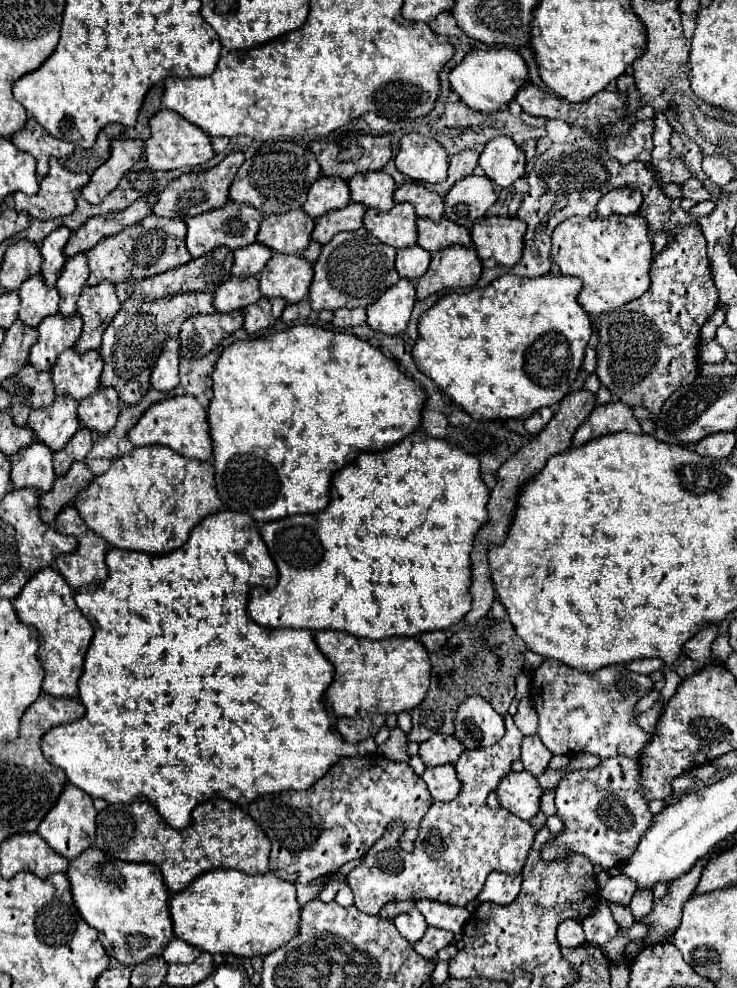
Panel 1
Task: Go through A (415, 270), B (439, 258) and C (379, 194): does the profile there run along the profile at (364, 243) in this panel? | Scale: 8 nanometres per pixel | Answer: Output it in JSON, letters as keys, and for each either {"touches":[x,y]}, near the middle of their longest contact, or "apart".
{"A":{"touches":[395,266]},"B":"apart","C":"apart"}

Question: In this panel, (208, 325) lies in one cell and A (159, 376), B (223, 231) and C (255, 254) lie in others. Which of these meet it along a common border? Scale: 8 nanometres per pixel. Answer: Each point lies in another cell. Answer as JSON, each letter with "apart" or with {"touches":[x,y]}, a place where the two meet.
{"A":{"touches":[179,346]},"B":"apart","C":"apart"}

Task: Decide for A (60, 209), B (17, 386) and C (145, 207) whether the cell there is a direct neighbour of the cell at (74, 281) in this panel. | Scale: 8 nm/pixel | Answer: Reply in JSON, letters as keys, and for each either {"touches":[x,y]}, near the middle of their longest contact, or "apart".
{"A":"apart","B":"apart","C":{"touches":[75,254]}}

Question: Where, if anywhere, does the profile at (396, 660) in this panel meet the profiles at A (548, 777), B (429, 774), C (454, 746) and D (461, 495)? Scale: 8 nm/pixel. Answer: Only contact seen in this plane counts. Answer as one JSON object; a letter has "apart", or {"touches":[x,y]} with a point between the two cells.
{"A":"apart","B":"apart","C":"apart","D":{"touches":[364,637]}}

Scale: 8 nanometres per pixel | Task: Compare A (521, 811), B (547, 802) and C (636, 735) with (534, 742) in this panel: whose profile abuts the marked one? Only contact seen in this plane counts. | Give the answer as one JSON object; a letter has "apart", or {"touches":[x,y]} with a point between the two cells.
{"A":{"touches":[530,773]},"B":"apart","C":{"touches":[543,744]}}

